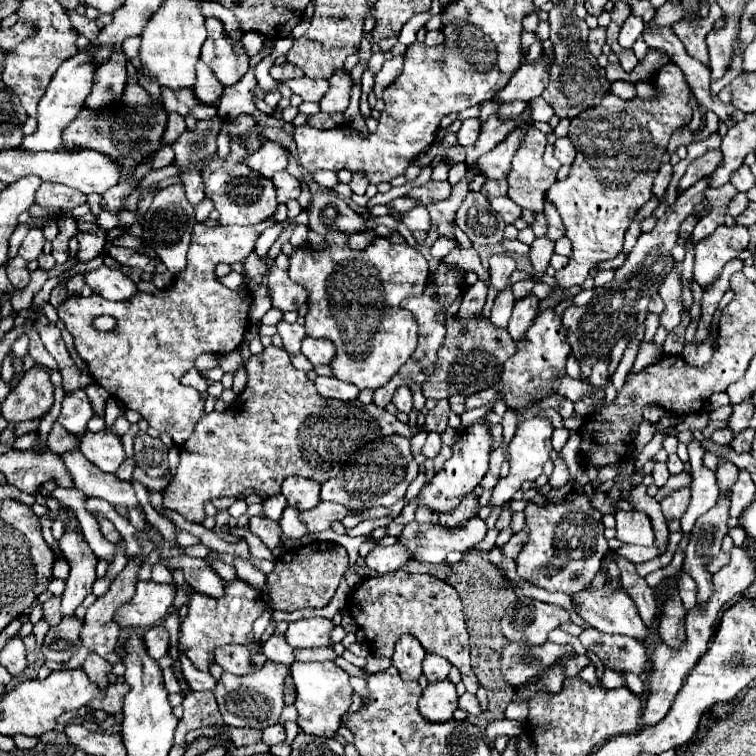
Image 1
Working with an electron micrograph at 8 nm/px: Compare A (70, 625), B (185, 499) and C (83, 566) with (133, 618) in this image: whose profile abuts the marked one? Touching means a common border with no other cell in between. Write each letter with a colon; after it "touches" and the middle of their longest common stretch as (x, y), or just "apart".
A: apart
B: apart
C: apart

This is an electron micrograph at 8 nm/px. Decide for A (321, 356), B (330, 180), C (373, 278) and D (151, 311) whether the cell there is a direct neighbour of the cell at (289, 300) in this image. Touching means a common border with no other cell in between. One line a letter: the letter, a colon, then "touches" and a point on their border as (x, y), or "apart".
A: apart
B: apart
C: touches (296, 281)
D: touches (267, 271)

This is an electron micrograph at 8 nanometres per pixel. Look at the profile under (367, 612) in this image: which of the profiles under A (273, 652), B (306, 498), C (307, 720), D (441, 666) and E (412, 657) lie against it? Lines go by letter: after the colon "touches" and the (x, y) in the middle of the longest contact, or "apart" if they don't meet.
A: apart
B: apart
C: apart
D: touches (441, 656)
E: touches (411, 635)

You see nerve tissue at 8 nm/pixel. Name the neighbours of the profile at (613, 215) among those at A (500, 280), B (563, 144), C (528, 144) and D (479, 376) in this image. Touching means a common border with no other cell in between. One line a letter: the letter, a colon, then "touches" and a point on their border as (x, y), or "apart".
A: apart
B: touches (574, 148)
C: touches (548, 189)
D: apart

